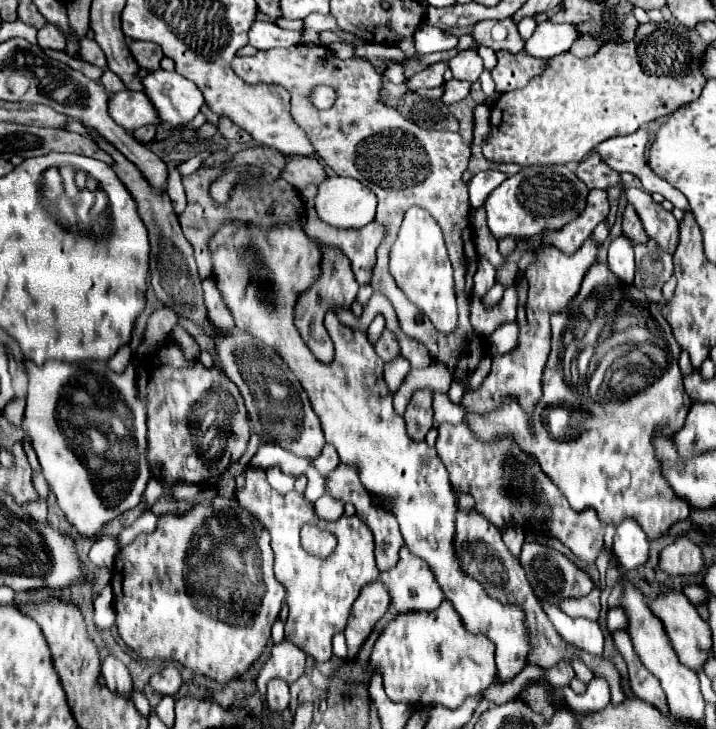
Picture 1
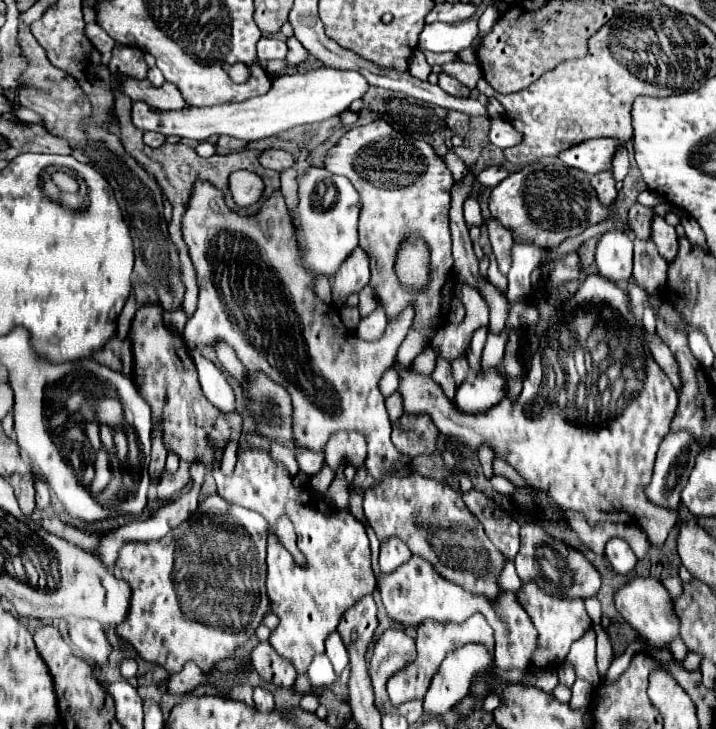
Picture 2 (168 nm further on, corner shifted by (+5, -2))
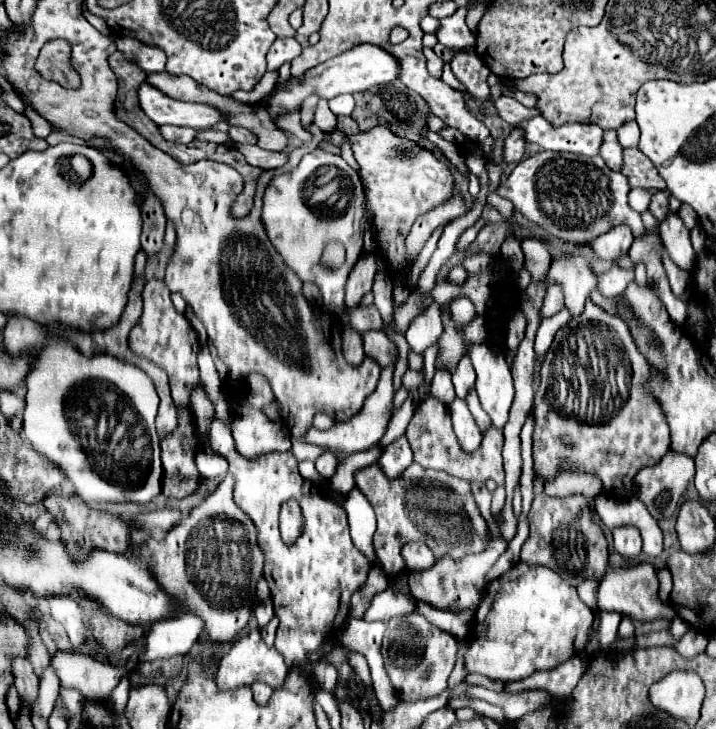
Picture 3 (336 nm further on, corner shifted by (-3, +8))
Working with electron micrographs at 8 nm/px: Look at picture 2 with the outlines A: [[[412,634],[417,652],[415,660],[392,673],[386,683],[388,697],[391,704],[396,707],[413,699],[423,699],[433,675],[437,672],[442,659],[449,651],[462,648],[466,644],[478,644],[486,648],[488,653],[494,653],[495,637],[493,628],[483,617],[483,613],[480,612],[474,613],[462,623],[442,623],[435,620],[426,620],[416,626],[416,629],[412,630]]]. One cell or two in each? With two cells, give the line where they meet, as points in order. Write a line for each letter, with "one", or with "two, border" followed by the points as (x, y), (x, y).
A: one

